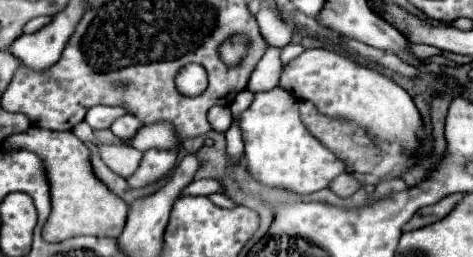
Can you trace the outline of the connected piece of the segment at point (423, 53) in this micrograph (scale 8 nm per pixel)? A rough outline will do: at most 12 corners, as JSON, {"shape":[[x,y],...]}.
{"shape":[[410,44],[414,56],[422,60],[444,54],[444,50]]}

